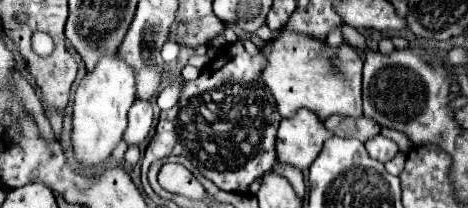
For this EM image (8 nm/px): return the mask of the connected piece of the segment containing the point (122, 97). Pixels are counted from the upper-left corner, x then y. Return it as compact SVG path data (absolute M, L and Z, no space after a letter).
M116 52L112 56L102 56L92 72L82 78L74 96L74 130L72 146L76 158L86 166L102 164L118 144L126 128L126 114L136 102L136 70L124 62Z

